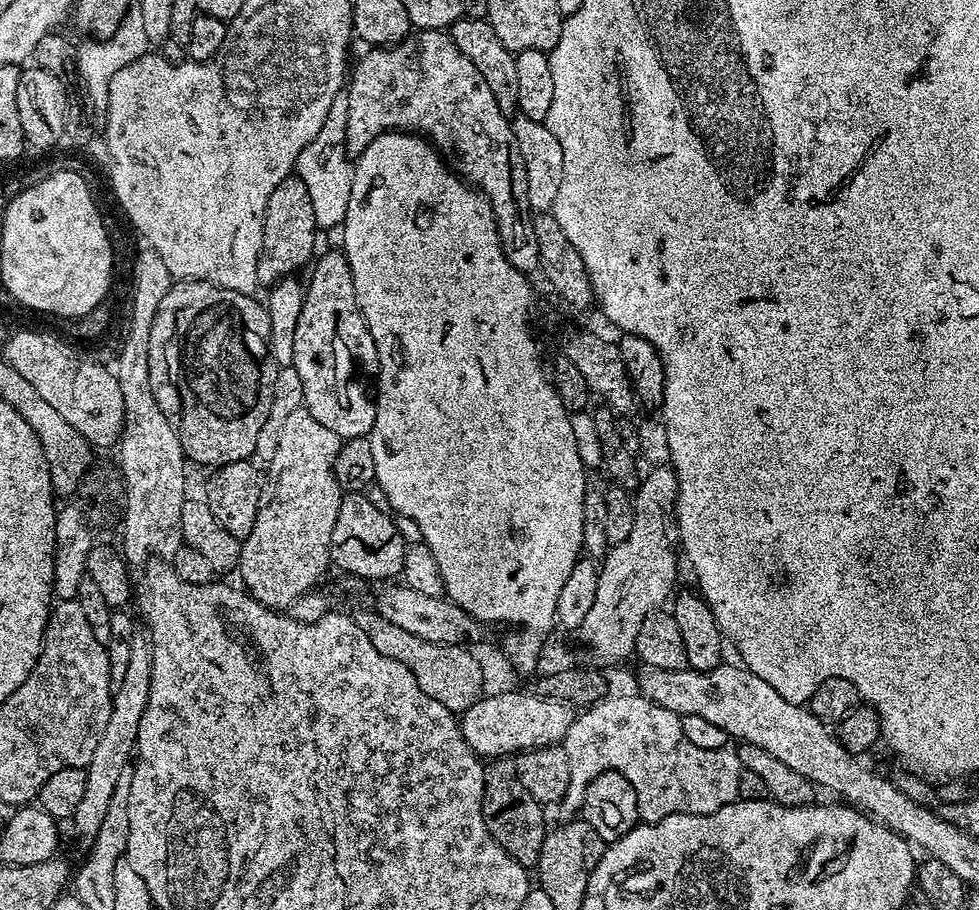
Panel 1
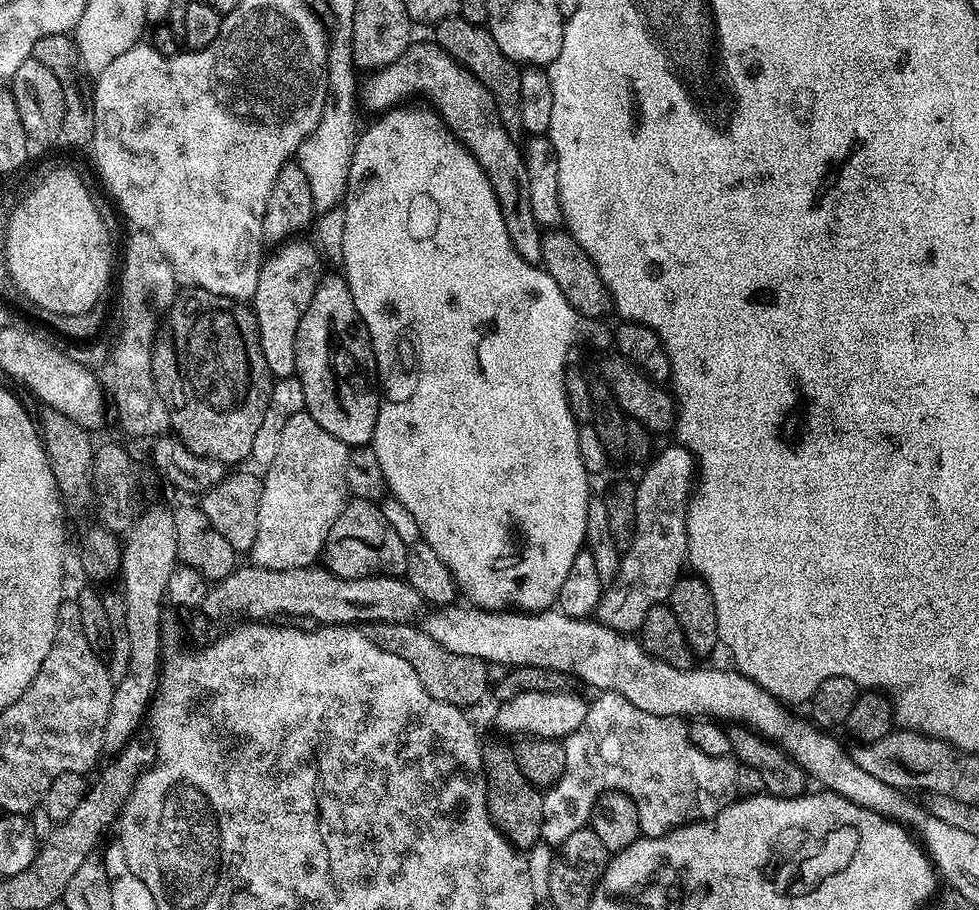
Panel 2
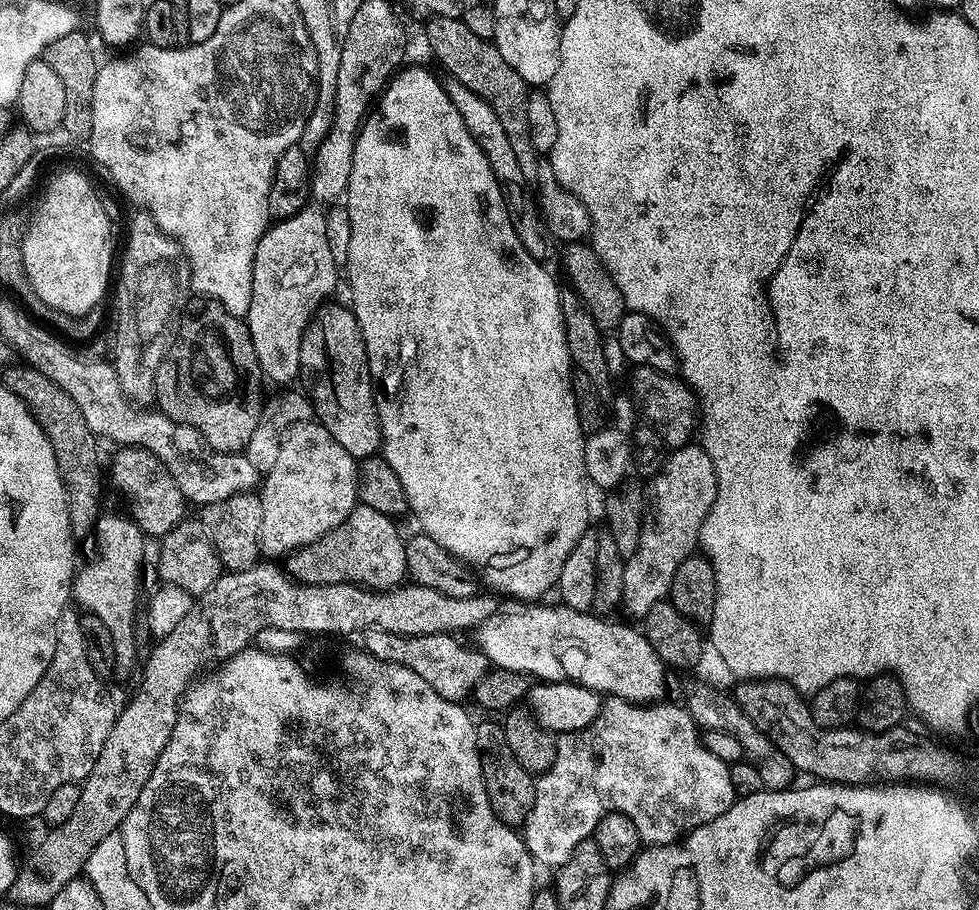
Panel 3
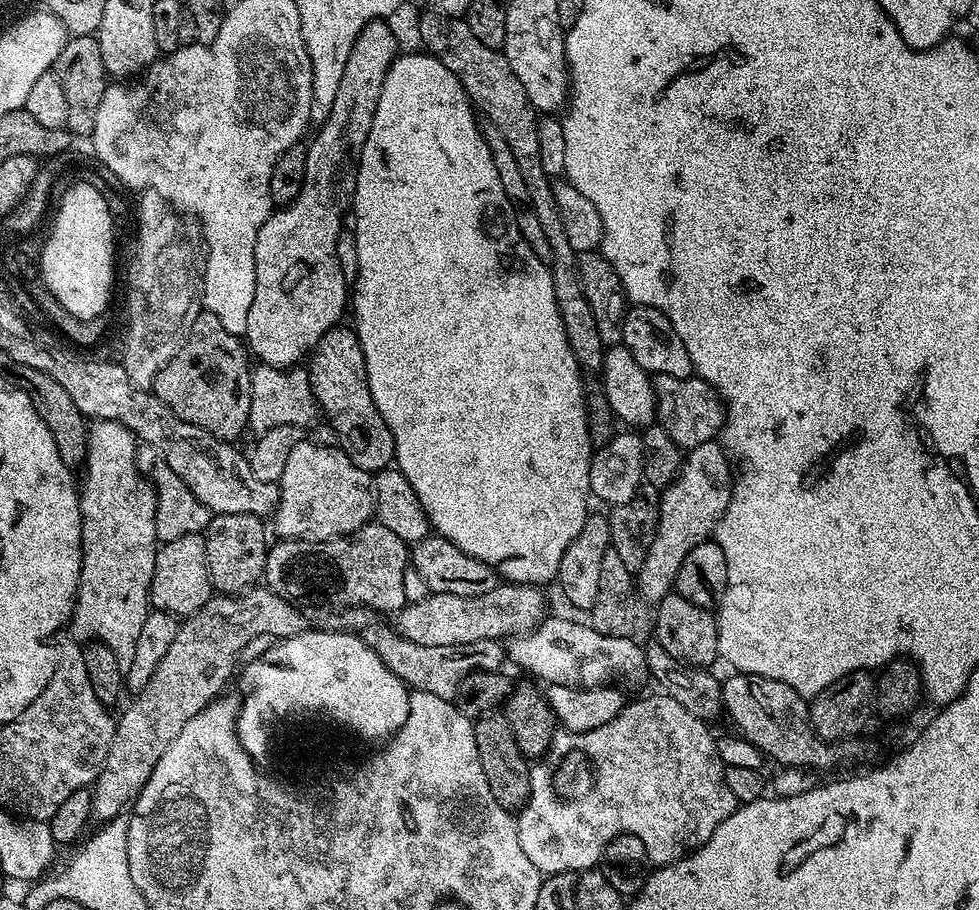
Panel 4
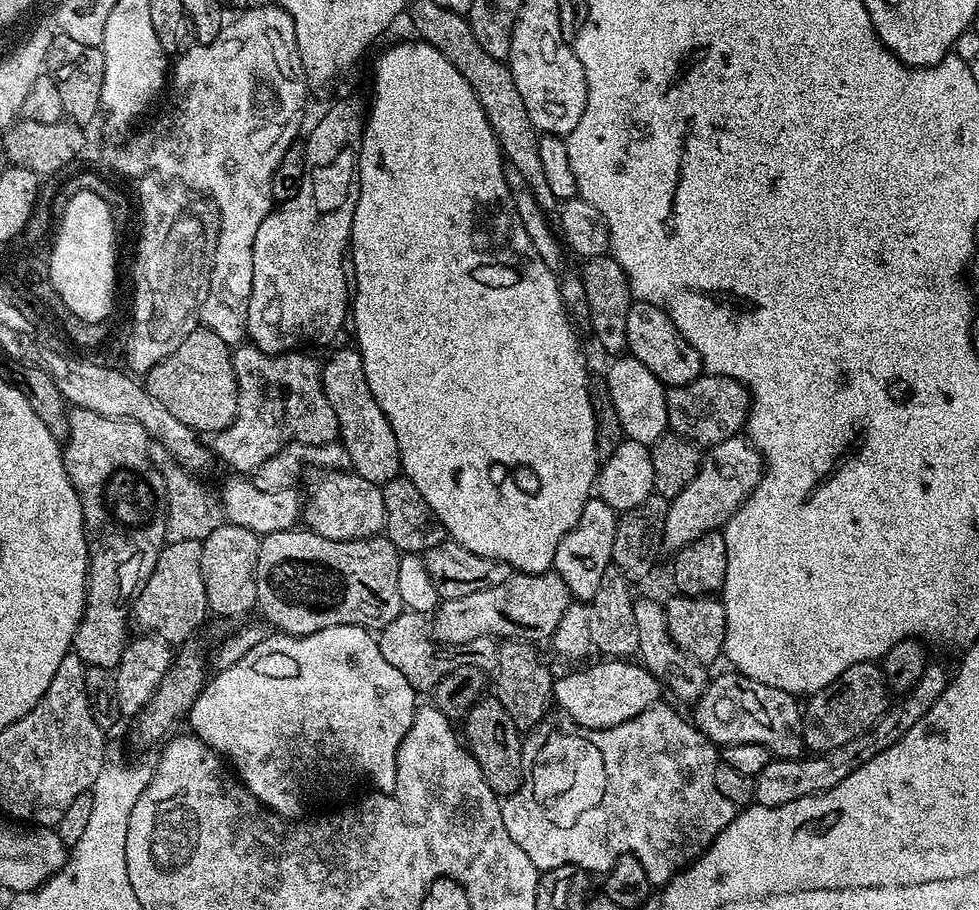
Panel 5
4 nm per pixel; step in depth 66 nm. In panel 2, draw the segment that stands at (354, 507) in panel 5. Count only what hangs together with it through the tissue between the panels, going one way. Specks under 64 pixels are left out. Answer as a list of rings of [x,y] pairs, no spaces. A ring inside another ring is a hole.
[[[307,411],[294,414],[282,427],[281,444],[278,454],[262,476],[264,489],[262,502],[258,506],[258,534],[250,553],[251,563],[258,568],[290,570],[307,568],[321,559],[324,544],[328,541],[334,522],[348,505],[350,493],[346,486],[346,462],[349,445],[343,444],[334,434],[322,430],[318,422]]]

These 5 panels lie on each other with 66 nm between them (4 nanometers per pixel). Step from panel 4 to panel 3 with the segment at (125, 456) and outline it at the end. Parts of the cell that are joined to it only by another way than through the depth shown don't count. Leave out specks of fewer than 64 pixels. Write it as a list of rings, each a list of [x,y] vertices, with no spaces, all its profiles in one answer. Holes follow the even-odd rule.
[[[101,511],[96,522],[96,557],[78,572],[78,584],[85,588],[84,604],[94,610],[105,623],[113,638],[116,655],[115,675],[128,676],[136,664],[136,607],[140,596],[134,589],[140,584],[140,571],[144,568],[144,543],[146,537],[131,515]]]

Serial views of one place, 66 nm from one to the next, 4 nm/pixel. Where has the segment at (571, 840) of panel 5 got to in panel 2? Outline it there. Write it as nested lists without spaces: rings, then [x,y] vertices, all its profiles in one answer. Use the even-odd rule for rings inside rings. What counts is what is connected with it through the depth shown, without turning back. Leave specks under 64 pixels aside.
[[[600,692],[597,697],[589,703],[582,726],[564,737],[566,760],[560,781],[543,793],[540,839],[545,845],[558,846],[566,842],[570,834],[589,827],[590,802],[610,791],[629,796],[638,810],[640,831],[646,836],[661,836],[696,820],[713,820],[727,804],[737,799],[737,761],[726,756],[710,758],[710,754],[702,754],[702,750],[690,742],[688,724],[683,719],[646,714],[646,710],[626,702],[626,698],[617,692]]]

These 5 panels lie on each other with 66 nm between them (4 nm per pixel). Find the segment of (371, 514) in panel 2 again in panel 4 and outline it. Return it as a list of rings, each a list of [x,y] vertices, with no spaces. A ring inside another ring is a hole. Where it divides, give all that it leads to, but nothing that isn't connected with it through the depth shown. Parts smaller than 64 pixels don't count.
[[[369,522],[347,538],[327,542],[277,539],[268,549],[262,580],[269,590],[289,602],[299,602],[301,605],[333,604],[333,609],[336,610],[370,608],[376,614],[380,612],[395,614],[408,603],[406,590],[402,590],[402,578],[408,567],[410,567],[409,545],[405,544],[402,538],[398,538],[398,534],[386,530],[386,526],[378,522]]]

